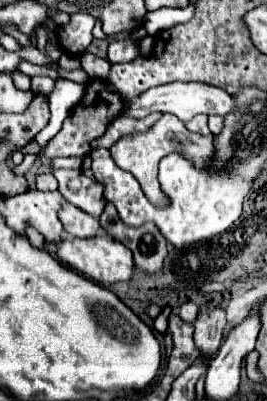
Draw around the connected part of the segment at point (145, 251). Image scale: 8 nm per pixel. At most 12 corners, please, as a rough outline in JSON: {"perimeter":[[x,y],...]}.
{"perimeter":[[108,202],[100,226],[132,250],[140,270],[158,272],[168,242],[156,224],[120,222]]}

